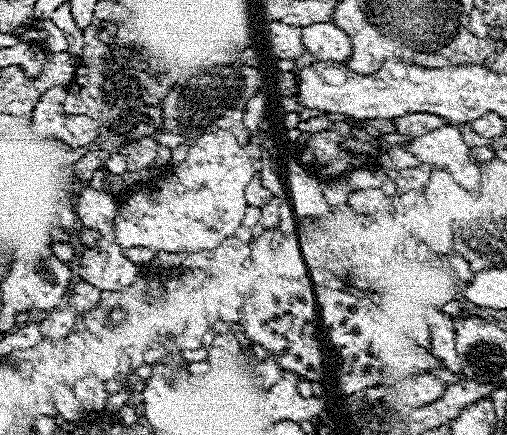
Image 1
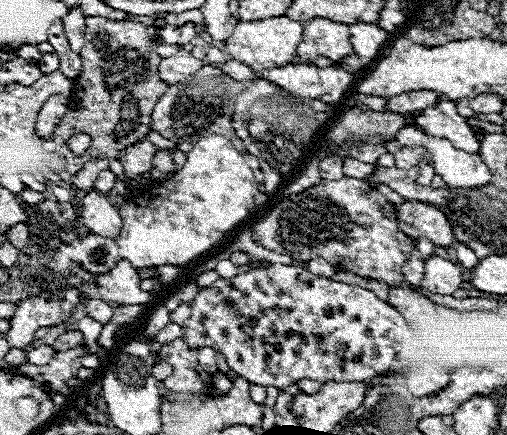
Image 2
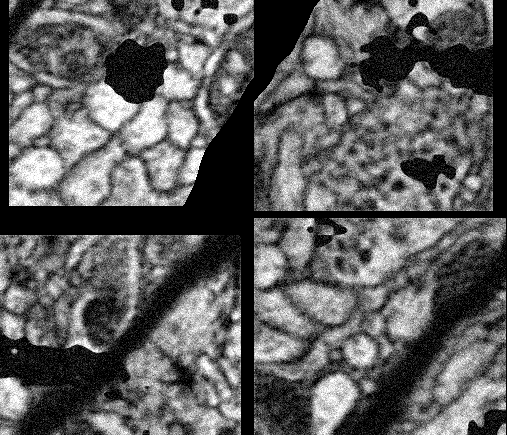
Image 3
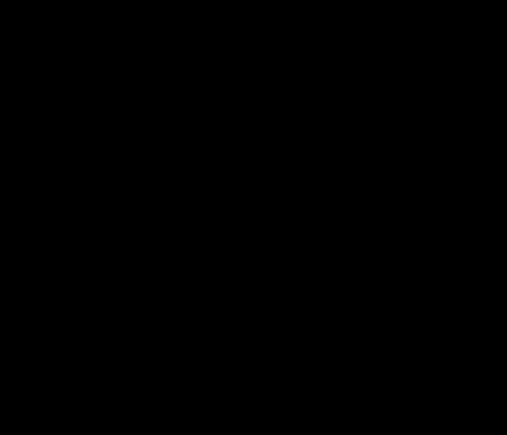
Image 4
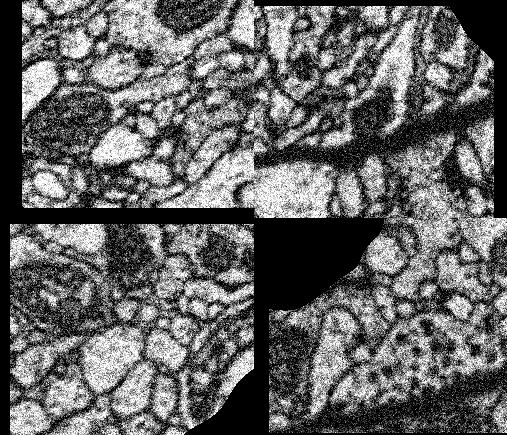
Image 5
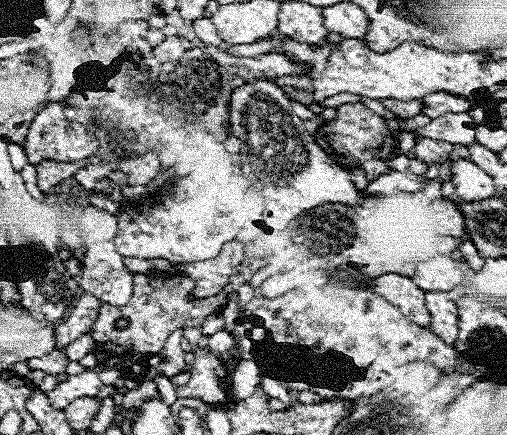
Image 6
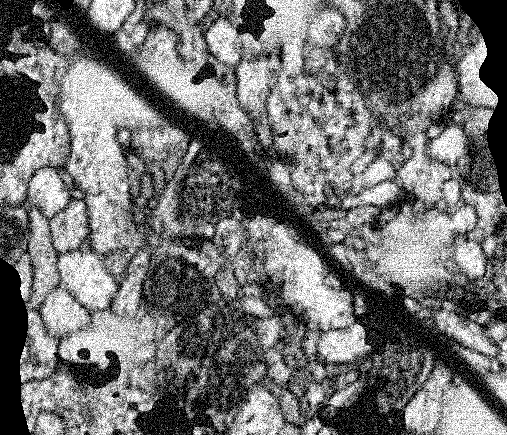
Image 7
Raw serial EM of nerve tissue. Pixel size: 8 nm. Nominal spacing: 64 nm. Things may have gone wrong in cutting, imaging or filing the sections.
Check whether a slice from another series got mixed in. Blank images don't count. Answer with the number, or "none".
none

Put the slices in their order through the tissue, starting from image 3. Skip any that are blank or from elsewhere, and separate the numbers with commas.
3, 5, 2, 1, 6, 7

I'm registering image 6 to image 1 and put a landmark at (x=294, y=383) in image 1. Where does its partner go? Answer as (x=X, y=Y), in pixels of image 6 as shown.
(x=265, y=398)

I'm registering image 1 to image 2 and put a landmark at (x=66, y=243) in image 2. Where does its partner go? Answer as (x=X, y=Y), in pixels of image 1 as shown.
(x=57, y=228)

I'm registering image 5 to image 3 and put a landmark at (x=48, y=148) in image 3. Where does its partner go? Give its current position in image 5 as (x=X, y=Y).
(x=33, y=401)

